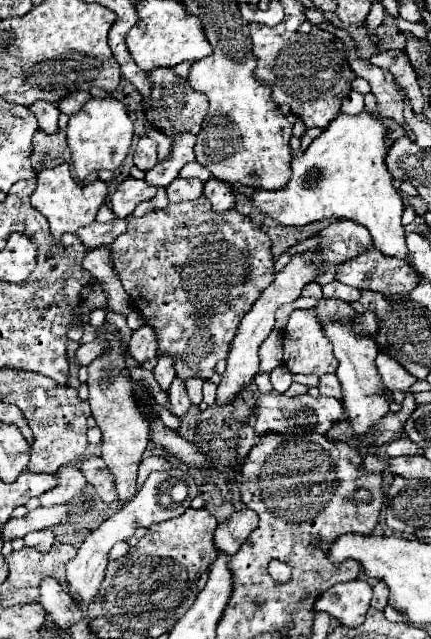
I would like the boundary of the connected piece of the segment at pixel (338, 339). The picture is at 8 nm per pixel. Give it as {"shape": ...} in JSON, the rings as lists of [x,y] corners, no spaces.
{"shape":[[[322,298],[314,306],[314,312],[326,332],[326,338],[334,344],[334,356],[338,358],[336,376],[342,386],[342,404],[348,414],[348,424],[352,428],[352,434],[358,440],[366,440],[374,424],[388,412],[388,400],[384,394],[382,376],[378,374],[378,368],[374,364],[378,346],[372,338],[366,338],[364,334],[354,332],[354,320],[358,312],[352,308],[352,304],[338,300],[338,298]]]}

